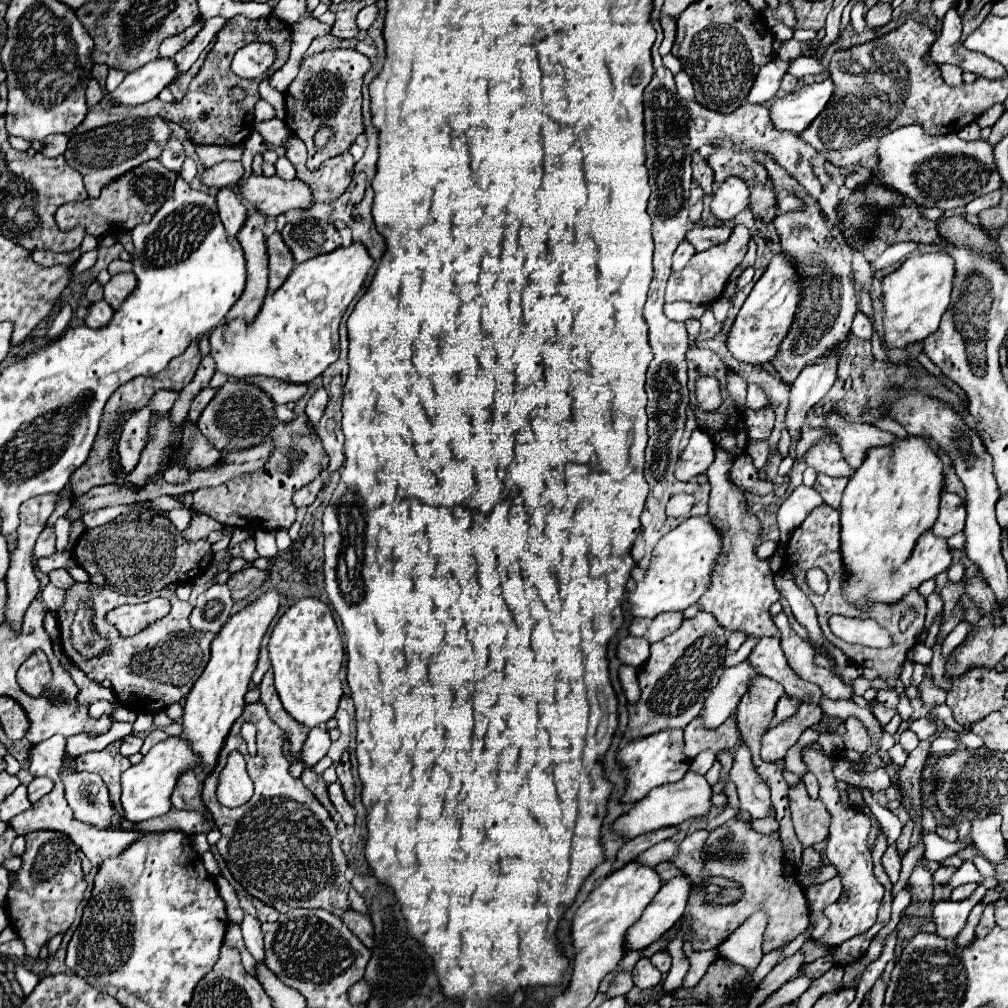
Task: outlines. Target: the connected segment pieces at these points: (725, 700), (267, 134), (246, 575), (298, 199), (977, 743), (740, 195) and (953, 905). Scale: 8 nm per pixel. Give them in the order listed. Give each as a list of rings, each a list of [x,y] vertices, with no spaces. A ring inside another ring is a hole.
[[[747,660],[723,672],[719,684],[715,686],[715,692],[711,692],[711,696],[707,696],[705,700],[703,720],[707,728],[717,728],[719,724],[723,724],[723,720],[727,720],[731,712],[735,712],[753,676],[757,676],[757,672]]]
[[[277,118],[261,122],[261,124],[255,124],[255,130],[273,146],[285,146],[285,142],[291,136],[291,130],[287,128],[287,124],[277,120]]]
[[[245,568],[237,574],[231,574],[229,580],[227,580],[227,586],[231,590],[231,596],[235,600],[241,600],[247,594],[251,594],[265,578],[267,578],[267,572],[257,570],[257,568]]]
[[[255,176],[239,182],[241,194],[265,216],[279,216],[287,210],[305,210],[313,206],[313,192],[303,180],[285,182],[279,176]]]
[[[967,731],[964,734],[957,734],[958,740],[964,743],[966,748],[977,749],[984,746],[983,740],[978,735],[971,731]]]
[[[729,176],[723,184],[719,184],[717,192],[713,194],[713,202],[709,212],[719,220],[735,218],[739,212],[749,208],[751,190],[747,182],[739,176]]]
[[[979,886],[973,892],[973,896],[969,896],[967,900],[961,900],[961,902],[943,900],[943,902],[939,902],[933,910],[933,922],[937,926],[937,934],[955,942],[967,924],[967,916],[971,912],[971,908],[985,896],[985,892],[987,892],[987,888]]]

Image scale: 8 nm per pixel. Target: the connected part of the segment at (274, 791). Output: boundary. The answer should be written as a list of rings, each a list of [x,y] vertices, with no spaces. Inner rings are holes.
[[[261,702],[247,704],[227,734],[217,766],[209,774],[203,774],[203,802],[223,834],[217,848],[235,880],[251,896],[273,906],[277,912],[301,906],[323,908],[341,916],[341,912],[349,908],[347,892],[351,886],[345,880],[347,858],[337,840],[337,826],[303,782],[289,774],[291,764],[283,752],[285,744],[287,734],[269,718],[267,708],[263,708]],[[243,722],[253,722],[257,726],[257,756],[247,752],[239,734]],[[233,750],[245,756],[247,772],[255,784],[255,794],[241,808],[227,808],[215,798],[217,776]]]

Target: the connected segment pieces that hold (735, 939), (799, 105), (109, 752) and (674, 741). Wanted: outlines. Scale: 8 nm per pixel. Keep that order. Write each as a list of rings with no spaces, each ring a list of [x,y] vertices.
[[[763,908],[755,910],[721,946],[719,954],[735,960],[735,964],[743,964],[745,968],[757,968],[763,958],[763,934],[767,928],[767,912]]]
[[[831,78],[811,84],[811,90],[795,90],[785,98],[771,104],[771,120],[779,130],[791,130],[801,134],[827,106],[835,92],[835,82]]]
[[[115,740],[101,752],[85,752],[85,754],[77,756],[75,758],[75,764],[77,764],[75,770],[95,772],[103,778],[105,784],[109,784],[109,796],[111,796],[111,802],[113,802],[119,818],[121,818],[121,828],[133,830],[135,824],[125,818],[125,812],[123,812],[121,802],[119,802],[119,798],[121,798],[121,774],[127,768],[131,768],[129,758],[119,752],[119,746],[121,746],[121,740]]]
[[[679,728],[661,730],[657,734],[627,742],[617,754],[617,758],[629,770],[627,772],[629,786],[627,786],[627,792],[623,796],[623,802],[639,802],[653,788],[681,780],[685,776],[685,772],[689,770],[689,762],[687,762],[687,756],[683,754],[683,748],[685,748],[685,740],[683,740],[683,730],[679,730]]]

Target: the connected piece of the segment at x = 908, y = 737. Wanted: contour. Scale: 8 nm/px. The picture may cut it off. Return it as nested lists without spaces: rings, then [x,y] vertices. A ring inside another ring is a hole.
[[[905,730],[905,732],[899,736],[899,744],[905,748],[905,752],[911,752],[913,748],[917,748],[919,738],[917,738],[911,730]]]

